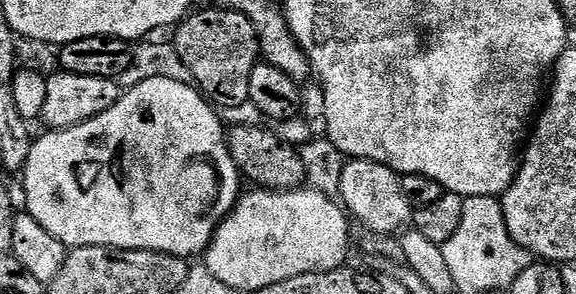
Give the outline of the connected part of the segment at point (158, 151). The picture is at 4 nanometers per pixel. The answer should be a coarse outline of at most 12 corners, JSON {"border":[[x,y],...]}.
{"border":[[146,79],[33,140],[69,250],[207,253],[242,196],[221,114]]}

